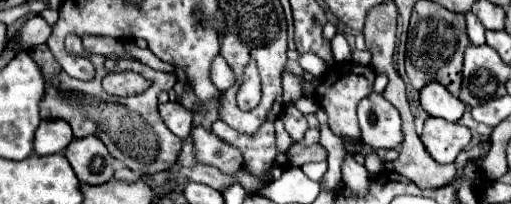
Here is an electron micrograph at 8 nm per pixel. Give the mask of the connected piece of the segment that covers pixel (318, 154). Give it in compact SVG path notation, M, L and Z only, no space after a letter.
M293 144L286 152L287 160L292 167L303 166L307 162L321 162L327 158L327 152L315 144L315 146L305 146L305 144Z

